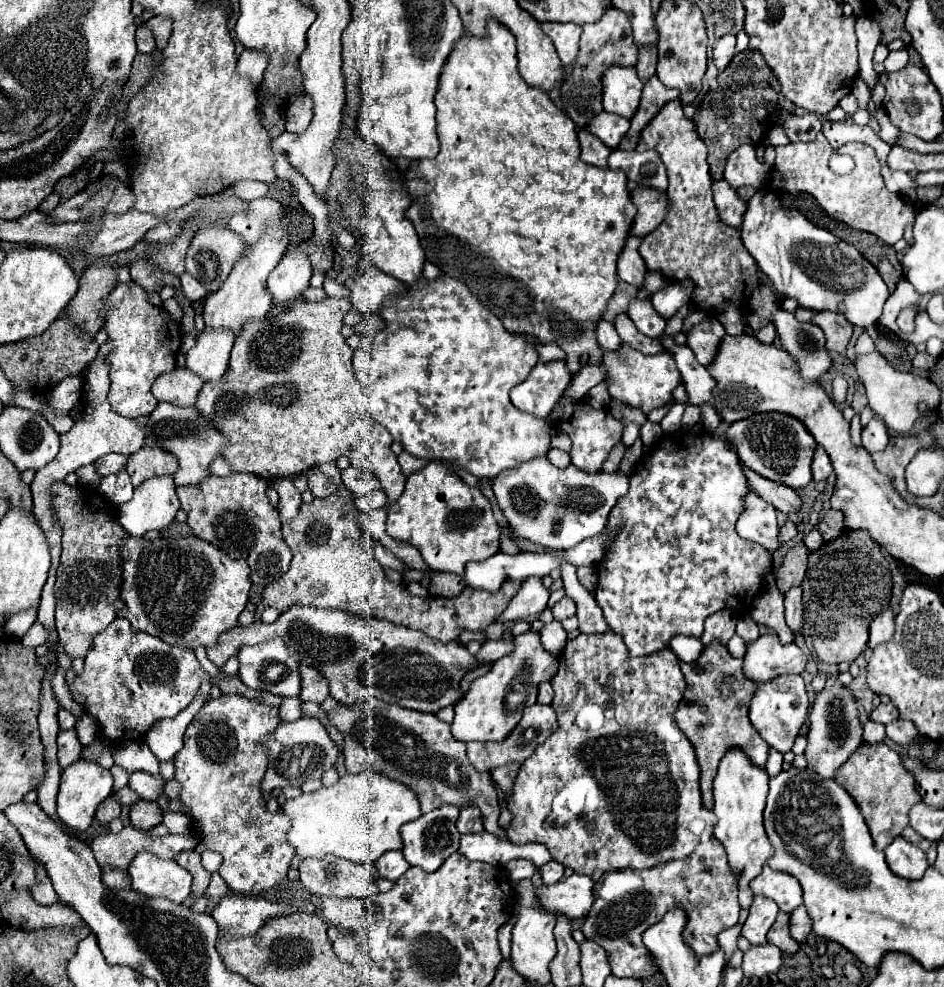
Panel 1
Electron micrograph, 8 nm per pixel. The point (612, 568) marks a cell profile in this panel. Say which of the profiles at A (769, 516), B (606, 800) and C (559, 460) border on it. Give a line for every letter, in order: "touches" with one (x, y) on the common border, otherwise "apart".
A: touches (748, 538)
B: touches (626, 646)
C: apart

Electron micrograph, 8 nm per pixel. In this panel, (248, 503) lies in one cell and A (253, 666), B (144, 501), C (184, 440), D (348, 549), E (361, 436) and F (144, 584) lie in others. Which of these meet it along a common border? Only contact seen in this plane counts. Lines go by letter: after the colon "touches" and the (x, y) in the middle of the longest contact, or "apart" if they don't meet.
A: apart
B: touches (178, 497)
C: touches (194, 484)
D: touches (290, 560)
E: touches (252, 473)
F: touches (227, 554)

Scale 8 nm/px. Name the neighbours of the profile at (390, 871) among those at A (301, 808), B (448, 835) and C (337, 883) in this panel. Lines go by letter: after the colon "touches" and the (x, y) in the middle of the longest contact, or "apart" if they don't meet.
A: touches (386, 852)
B: touches (405, 858)
C: touches (376, 871)

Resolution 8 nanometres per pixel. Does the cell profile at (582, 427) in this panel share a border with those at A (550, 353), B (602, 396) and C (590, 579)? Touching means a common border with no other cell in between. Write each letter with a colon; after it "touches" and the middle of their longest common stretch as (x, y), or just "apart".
A: apart
B: touches (593, 406)
C: apart

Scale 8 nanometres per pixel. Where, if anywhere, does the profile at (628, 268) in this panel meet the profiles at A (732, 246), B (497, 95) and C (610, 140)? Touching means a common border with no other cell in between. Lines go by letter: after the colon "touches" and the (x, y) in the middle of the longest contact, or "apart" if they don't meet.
A: touches (641, 256)
B: touches (618, 256)
C: apart

